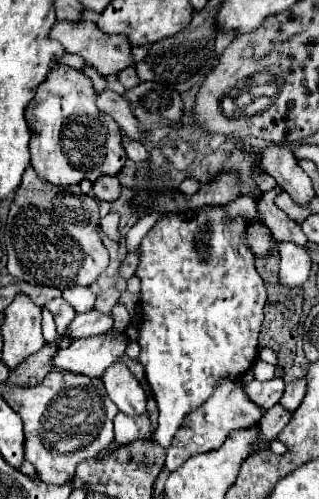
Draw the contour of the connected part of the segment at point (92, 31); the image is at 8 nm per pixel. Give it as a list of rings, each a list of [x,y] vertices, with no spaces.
[[[56,21],[50,31],[50,39],[60,41],[68,53],[76,53],[76,55],[84,57],[84,61],[90,67],[94,67],[100,75],[116,75],[118,71],[134,65],[132,53],[130,53],[130,49],[132,49],[130,41],[122,35],[106,35],[90,21],[80,21],[80,23]]]

